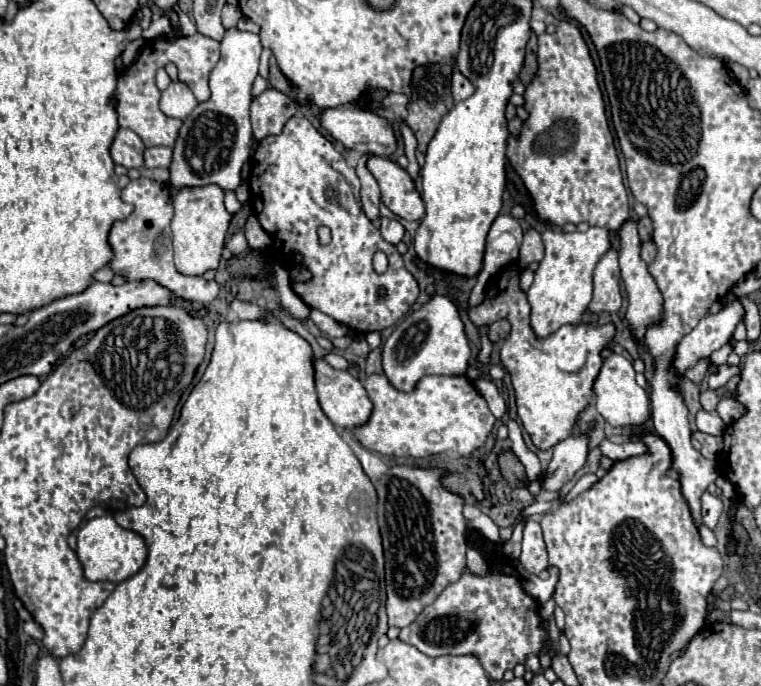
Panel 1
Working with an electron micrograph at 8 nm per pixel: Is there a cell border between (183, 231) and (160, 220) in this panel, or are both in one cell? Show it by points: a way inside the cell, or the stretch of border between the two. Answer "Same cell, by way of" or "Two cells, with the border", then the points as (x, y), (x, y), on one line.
Two cells, with the border (173, 192), (174, 217), (171, 221), (171, 231), (173, 234), (173, 261), (176, 270), (178, 270), (180, 274), (184, 274), (184, 276), (202, 277)

